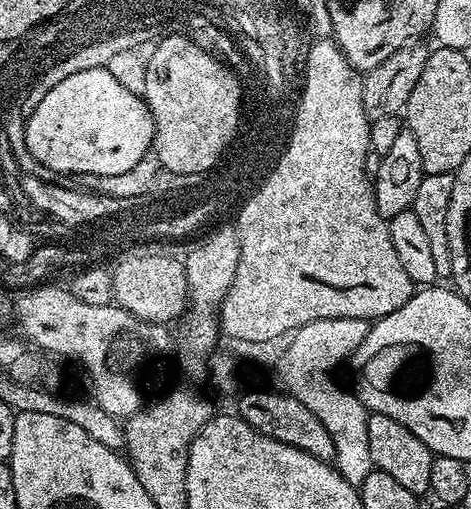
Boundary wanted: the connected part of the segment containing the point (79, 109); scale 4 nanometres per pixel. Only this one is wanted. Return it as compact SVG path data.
M87 69L78 71L77 74L69 75L69 79L62 79L57 83L57 87L43 95L41 103L37 104L31 117L28 117L25 128L26 152L31 152L41 164L47 169L52 169L55 173L75 173L82 175L84 173L92 173L95 176L124 176L131 168L137 166L137 163L142 161L146 151L151 146L151 141L154 139L155 121L151 117L151 109L147 106L146 100L140 94L129 91L128 87L123 87L109 73L107 69Z

